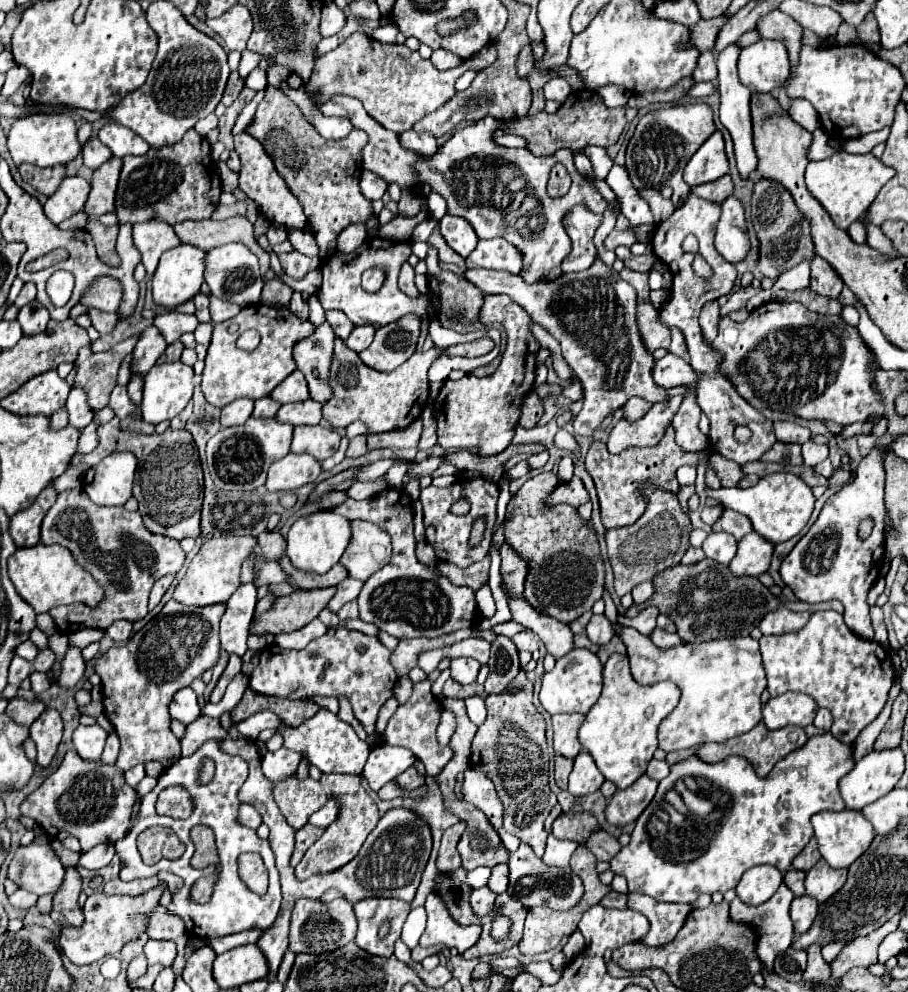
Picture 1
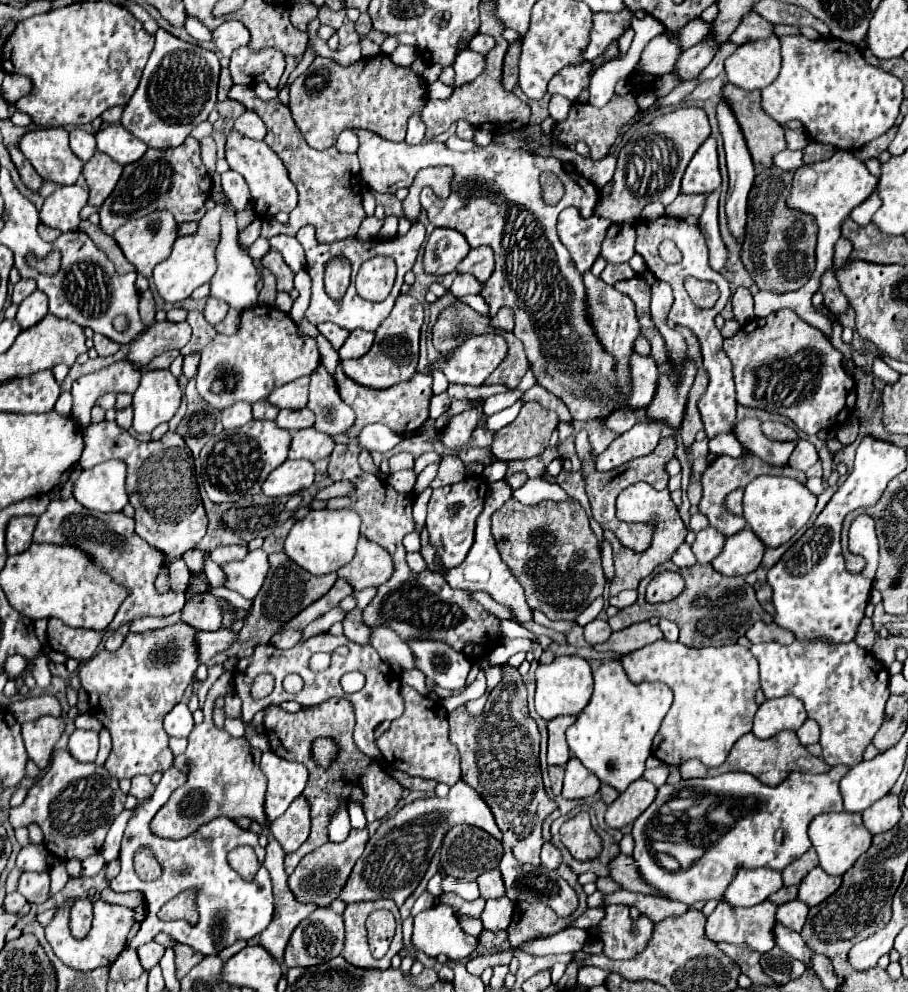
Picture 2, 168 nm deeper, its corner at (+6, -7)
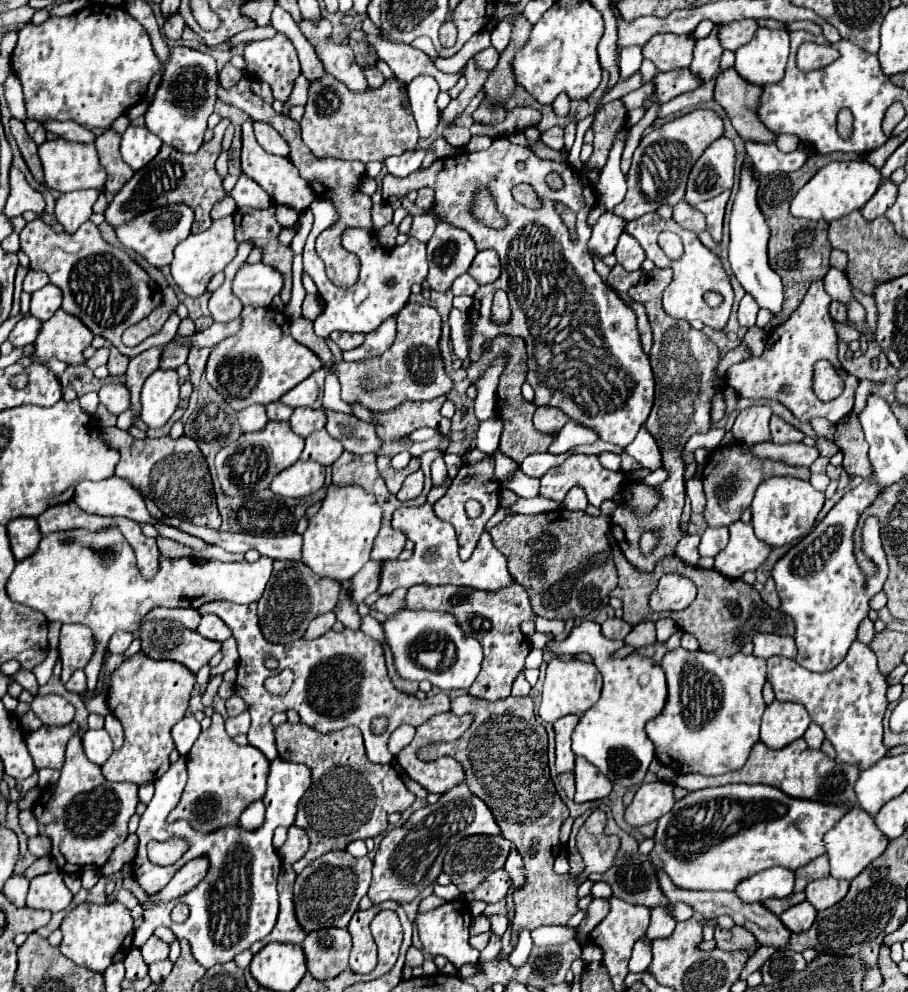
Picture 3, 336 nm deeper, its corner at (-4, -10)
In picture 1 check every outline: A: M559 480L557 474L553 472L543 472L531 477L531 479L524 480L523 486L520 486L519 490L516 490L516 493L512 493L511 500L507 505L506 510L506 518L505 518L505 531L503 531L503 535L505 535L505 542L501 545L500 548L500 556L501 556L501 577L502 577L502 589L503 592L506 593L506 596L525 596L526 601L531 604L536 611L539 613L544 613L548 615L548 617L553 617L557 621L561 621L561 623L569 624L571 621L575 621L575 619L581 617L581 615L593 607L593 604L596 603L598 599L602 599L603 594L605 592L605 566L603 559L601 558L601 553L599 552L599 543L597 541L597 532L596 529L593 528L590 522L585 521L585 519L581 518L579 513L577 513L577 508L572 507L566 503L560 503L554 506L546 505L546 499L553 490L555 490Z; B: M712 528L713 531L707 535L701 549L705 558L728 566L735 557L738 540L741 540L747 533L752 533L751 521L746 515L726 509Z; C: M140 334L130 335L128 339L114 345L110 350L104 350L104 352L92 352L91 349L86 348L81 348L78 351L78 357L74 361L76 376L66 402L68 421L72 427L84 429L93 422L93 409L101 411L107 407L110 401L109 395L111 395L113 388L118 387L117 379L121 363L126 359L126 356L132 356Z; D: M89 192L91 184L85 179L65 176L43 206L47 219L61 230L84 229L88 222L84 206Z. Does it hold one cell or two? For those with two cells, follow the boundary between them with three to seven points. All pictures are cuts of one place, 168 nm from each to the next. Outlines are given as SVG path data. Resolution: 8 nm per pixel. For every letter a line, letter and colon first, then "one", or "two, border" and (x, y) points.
A: two, border (504, 544), (506, 543), (527, 565), (523, 581), (523, 595)
B: two, border (713, 531), (729, 532), (738, 539)
C: two, border (73, 386), (79, 385), (86, 392), (87, 403), (93, 408)
D: two, border (83, 210), (78, 210), (56, 225)

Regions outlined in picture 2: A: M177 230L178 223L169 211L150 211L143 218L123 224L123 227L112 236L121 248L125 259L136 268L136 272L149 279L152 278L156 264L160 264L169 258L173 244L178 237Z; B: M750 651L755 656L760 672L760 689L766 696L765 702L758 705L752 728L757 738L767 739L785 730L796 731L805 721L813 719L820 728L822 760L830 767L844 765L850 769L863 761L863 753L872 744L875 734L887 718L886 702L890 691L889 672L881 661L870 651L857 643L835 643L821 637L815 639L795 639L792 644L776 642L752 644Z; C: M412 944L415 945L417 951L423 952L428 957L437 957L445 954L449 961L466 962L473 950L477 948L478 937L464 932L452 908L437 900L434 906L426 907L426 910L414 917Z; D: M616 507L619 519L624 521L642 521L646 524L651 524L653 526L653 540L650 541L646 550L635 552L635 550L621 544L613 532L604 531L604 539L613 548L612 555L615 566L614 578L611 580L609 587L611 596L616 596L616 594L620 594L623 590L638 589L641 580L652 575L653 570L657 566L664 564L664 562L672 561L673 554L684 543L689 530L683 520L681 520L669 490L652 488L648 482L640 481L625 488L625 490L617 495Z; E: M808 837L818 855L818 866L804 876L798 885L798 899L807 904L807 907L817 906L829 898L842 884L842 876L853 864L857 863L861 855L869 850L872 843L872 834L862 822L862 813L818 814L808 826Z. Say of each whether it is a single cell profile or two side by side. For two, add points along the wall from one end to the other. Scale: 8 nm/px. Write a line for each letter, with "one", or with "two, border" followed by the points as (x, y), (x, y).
A: one
B: two, border (766, 699), (792, 694), (802, 703), (808, 718)
C: one
D: one
E: two, border (818, 864), (826, 873), (841, 877)

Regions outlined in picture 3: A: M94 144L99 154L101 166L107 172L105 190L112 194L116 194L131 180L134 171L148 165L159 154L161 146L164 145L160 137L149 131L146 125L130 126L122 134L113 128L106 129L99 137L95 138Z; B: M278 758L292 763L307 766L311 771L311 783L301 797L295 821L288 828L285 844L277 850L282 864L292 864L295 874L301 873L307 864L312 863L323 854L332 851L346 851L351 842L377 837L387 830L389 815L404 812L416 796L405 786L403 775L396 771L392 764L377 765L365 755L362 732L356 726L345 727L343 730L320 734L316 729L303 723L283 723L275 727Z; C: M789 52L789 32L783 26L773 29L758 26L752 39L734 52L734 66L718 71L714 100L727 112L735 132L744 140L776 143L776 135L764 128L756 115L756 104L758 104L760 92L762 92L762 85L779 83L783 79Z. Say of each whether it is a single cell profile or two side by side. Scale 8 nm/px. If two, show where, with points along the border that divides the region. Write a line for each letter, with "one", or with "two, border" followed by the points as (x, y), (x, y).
A: two, border (122, 134), (119, 143), (120, 155), (134, 170)
B: two, border (293, 825), (298, 826), (307, 835), (308, 846), (307, 850), (291, 863)
C: two, border (734, 66), (733, 68), (749, 82), (761, 86)

